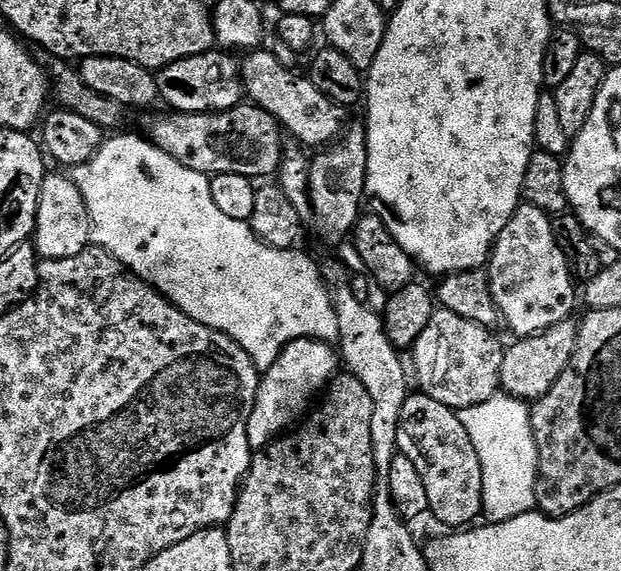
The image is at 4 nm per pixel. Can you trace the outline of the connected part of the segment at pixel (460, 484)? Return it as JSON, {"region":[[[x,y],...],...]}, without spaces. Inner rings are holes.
{"region":[[[421,393],[407,394],[404,409],[400,409],[398,449],[416,465],[416,473],[420,473],[428,492],[429,514],[435,515],[446,529],[469,528],[477,520],[474,518],[482,515],[480,457],[476,457],[476,445],[472,445],[472,437],[468,437],[468,429],[464,429],[454,408]]]}

